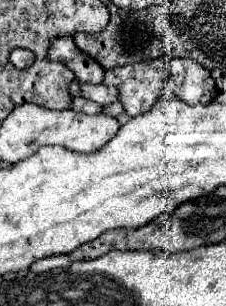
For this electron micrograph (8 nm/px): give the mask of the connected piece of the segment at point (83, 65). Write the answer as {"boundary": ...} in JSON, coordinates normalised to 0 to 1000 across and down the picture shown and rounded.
{"boundary":[[[248,121],[221,134],[212,193],[283,206],[354,271],[451,271],[460,225],[372,180],[319,121]]]}

